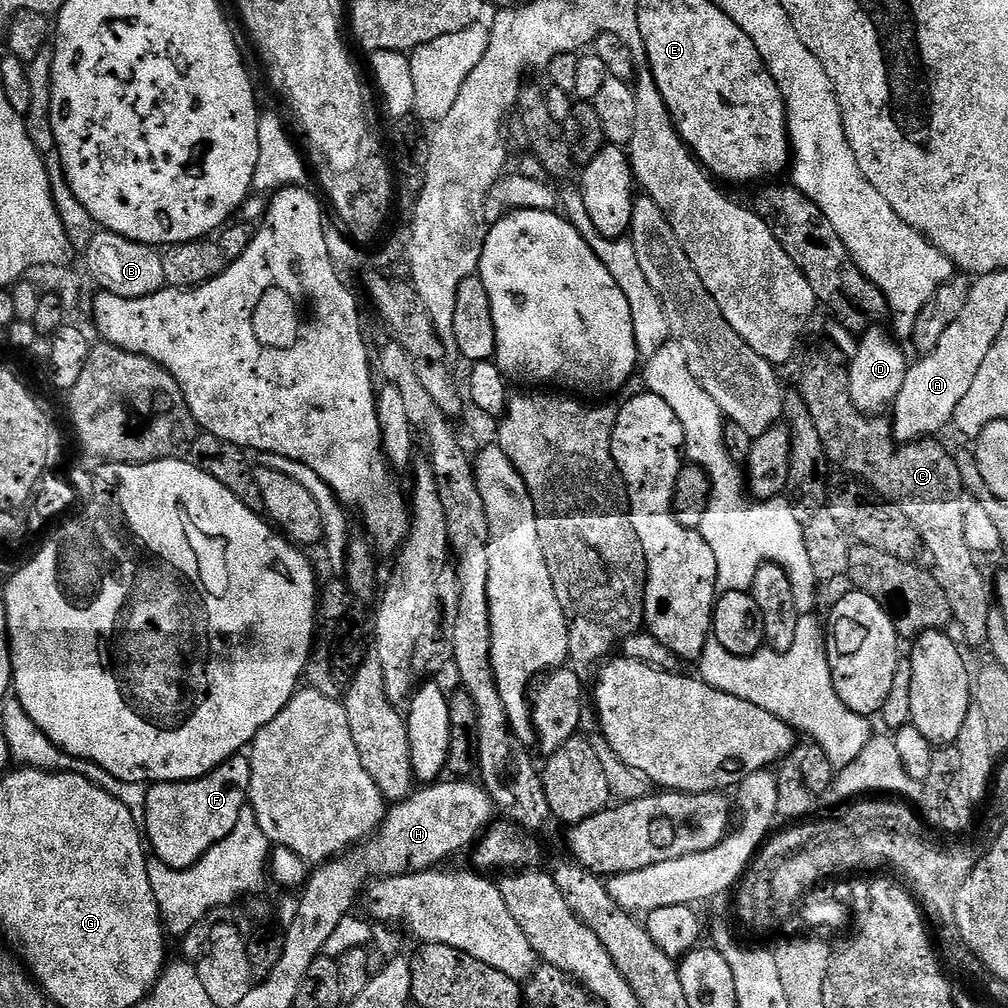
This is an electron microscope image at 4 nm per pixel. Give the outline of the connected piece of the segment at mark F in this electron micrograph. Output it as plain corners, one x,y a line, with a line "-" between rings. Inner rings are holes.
237,754
213,772
197,780
156,782
147,789
142,828
155,859
171,868
192,868
214,845
222,842
238,826
238,818
246,810
250,797
252,762
247,755

